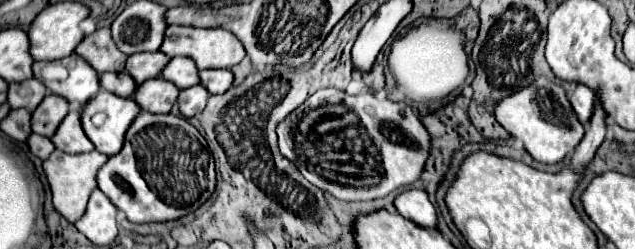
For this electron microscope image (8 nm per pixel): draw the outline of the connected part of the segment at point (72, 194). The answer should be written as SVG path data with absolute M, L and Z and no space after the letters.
M53 151L43 161L43 173L45 173L45 179L47 179L51 195L53 195L53 207L67 221L73 223L75 219L79 219L79 215L83 215L83 209L87 207L87 197L97 187L95 185L95 169L99 169L99 165L103 165L103 161L107 161L107 155L97 153L97 151L79 153L79 155L69 155L69 153L63 153L63 151Z

